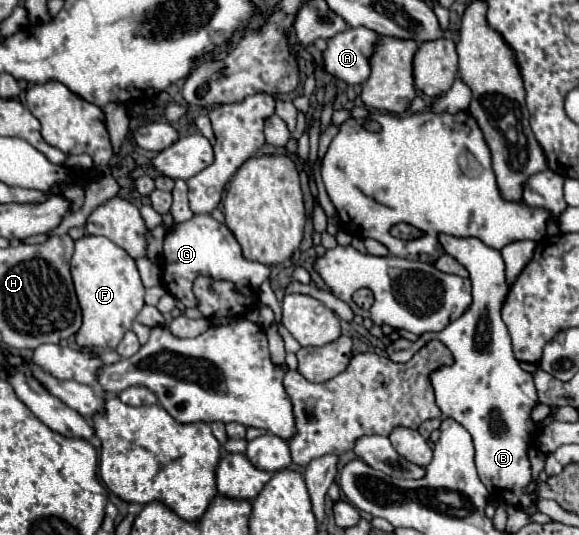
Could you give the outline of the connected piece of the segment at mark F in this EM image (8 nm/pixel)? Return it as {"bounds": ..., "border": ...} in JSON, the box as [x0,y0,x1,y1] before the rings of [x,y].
{"bounds":[72,235,144,347],"border":[[[86,235],[75,241],[72,279],[82,309],[82,327],[76,333],[76,343],[80,347],[116,347],[144,307],[144,285],[136,261],[110,239]]]}

